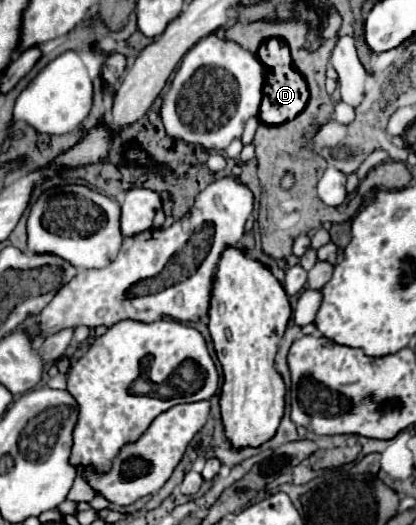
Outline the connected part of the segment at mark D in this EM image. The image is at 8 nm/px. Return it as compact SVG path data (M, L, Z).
M266 39L258 53L260 61L266 65L268 75L266 75L266 85L264 85L264 97L262 97L262 107L260 107L260 121L266 125L280 125L284 121L294 119L308 101L308 87L306 87L306 79L300 75L300 71L294 69L292 57L290 57L290 49L286 45L284 39Z

